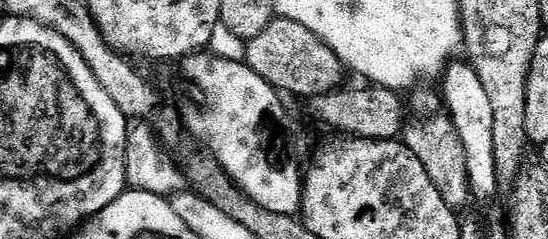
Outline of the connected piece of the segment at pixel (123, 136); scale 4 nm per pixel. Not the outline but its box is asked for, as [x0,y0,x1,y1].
[58,44,129,216]

